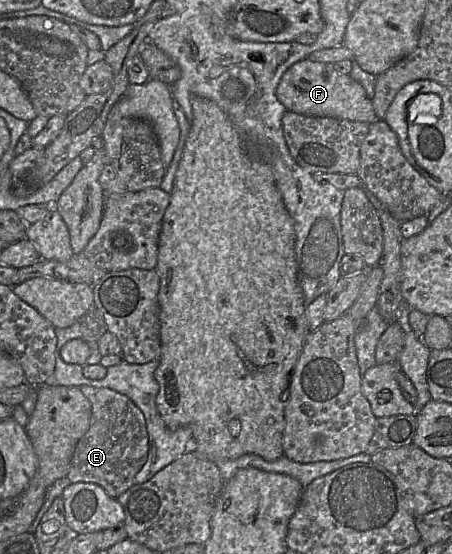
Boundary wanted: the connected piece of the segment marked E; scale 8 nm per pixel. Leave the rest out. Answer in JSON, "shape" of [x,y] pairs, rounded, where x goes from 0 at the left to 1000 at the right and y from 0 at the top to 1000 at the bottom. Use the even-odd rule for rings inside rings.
{"shape":[[[177,699],[201,727],[195,778],[164,812],[148,865],[159,872],[208,872],[259,899],[301,872],[301,856],[325,832],[330,787],[314,742],[281,715],[241,700]]]}

